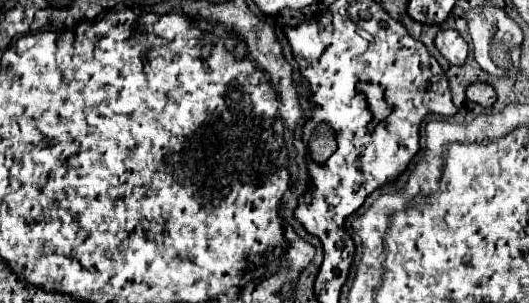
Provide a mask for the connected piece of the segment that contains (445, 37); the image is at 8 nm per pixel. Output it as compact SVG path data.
M441 30L435 36L435 46L451 64L457 66L461 66L469 54L469 44L457 30Z

